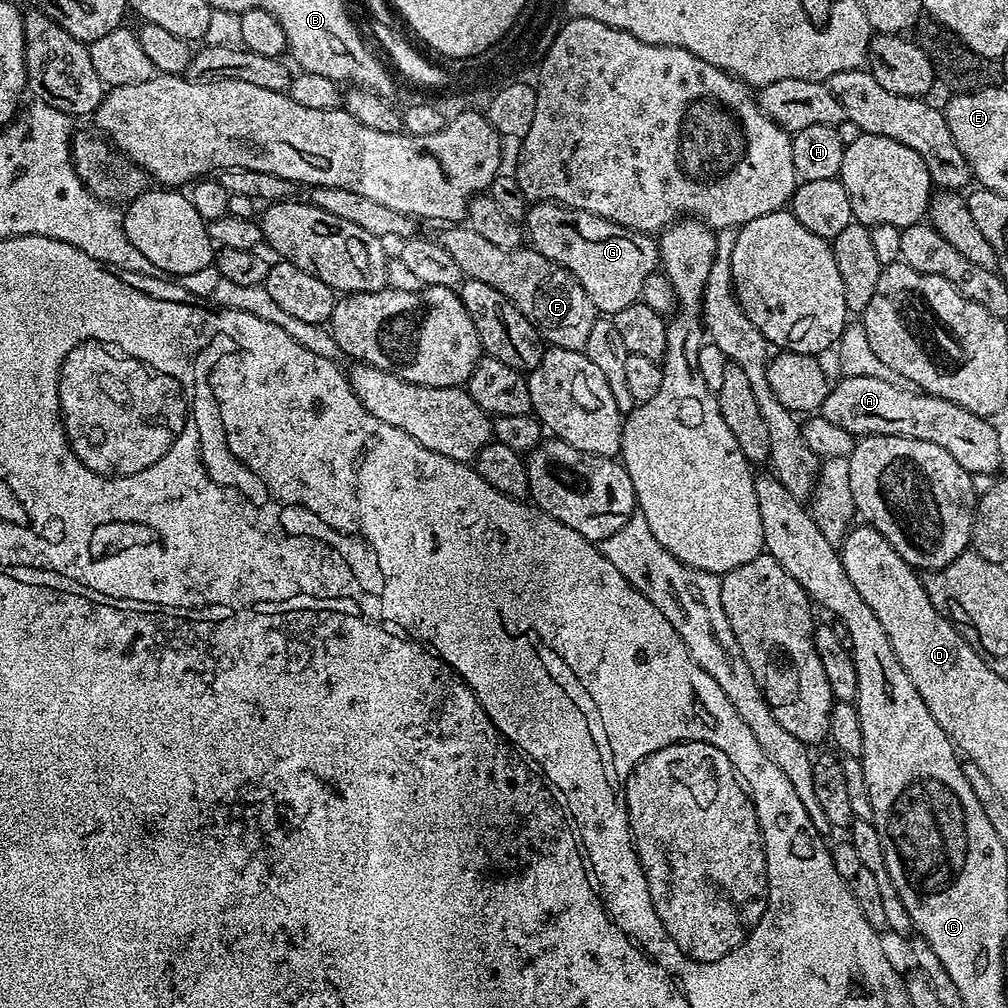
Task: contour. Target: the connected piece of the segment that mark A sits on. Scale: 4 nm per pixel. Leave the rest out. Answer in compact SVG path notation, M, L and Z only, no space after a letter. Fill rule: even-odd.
M841 375L840 381L833 383L826 394L826 402L822 415L830 418L830 422L842 426L842 430L850 430L850 434L857 438L865 436L905 436L922 442L934 442L934 446L942 446L958 466L973 474L996 474L1000 468L1000 459L1004 452L1000 449L1000 436L991 419L979 416L946 398L930 396L927 392L919 391L913 387L902 390L883 378L870 378L869 376Z

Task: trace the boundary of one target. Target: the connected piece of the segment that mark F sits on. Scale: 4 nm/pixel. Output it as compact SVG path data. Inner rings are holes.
M448 227L452 228L439 235L438 241L454 258L467 279L486 282L486 286L494 286L498 294L506 294L506 298L510 298L510 302L518 306L521 314L540 331L541 337L551 347L584 351L598 313L594 302L590 302L590 294L582 290L578 278L574 278L570 270L558 266L558 262L550 262L550 258L531 246L494 246L472 228Z

